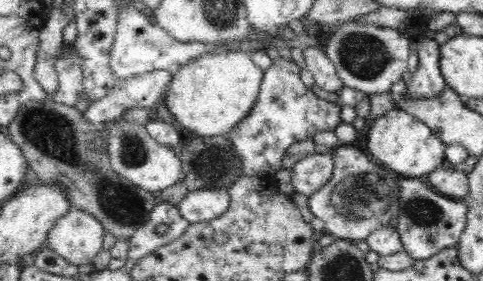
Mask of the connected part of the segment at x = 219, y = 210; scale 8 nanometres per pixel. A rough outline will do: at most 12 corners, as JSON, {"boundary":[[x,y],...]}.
{"boundary":[[193,191],[181,201],[191,225],[229,211],[231,191]]}

